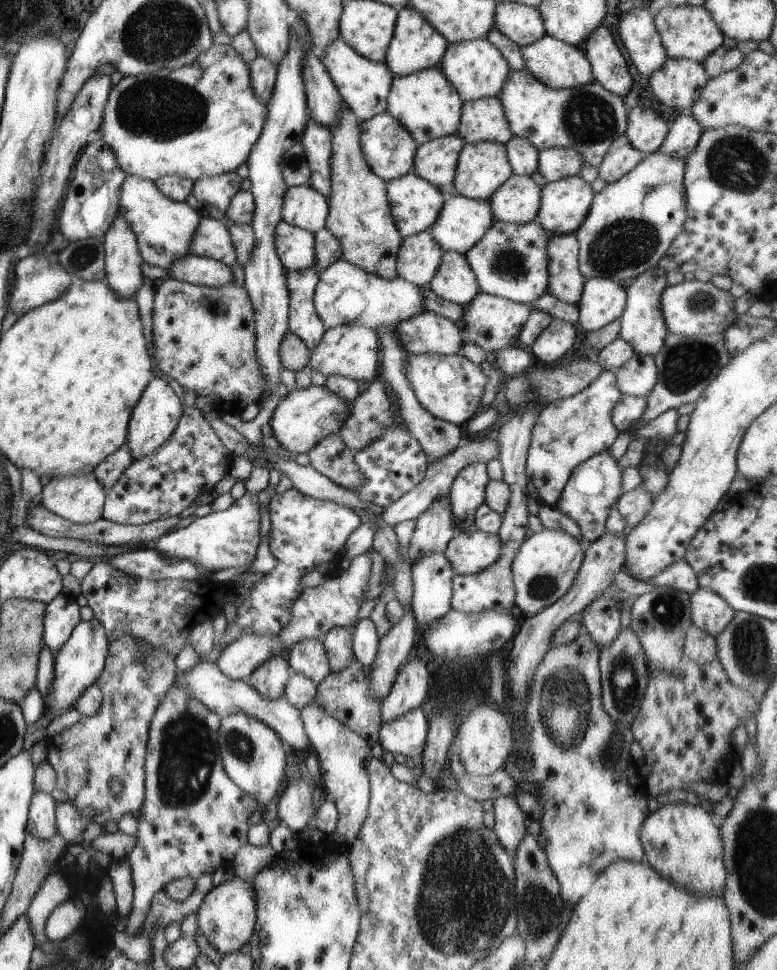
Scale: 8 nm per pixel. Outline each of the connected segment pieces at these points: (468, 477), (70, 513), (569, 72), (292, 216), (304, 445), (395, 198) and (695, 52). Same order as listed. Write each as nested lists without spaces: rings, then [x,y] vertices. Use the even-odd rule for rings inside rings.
[[[471,463],[457,472],[448,490],[448,504],[455,527],[472,530],[474,512],[484,502],[488,479],[486,463]]]
[[[93,473],[45,479],[38,502],[49,512],[75,524],[101,518],[106,491]]]
[[[547,33],[531,44],[520,47],[524,68],[528,70],[539,82],[552,89],[566,89],[581,87],[593,81],[591,67],[584,50],[556,38],[551,38]]]
[[[310,184],[286,188],[280,215],[287,224],[314,233],[324,226],[327,213],[328,200]]]
[[[310,384],[306,388],[291,390],[283,396],[271,413],[268,425],[281,448],[298,455],[307,452],[325,435],[339,430],[350,413],[351,405],[352,403],[343,402],[329,392],[324,385],[316,387]]]
[[[412,170],[386,182],[387,202],[393,224],[403,237],[428,230],[433,224],[445,198],[441,191],[431,186],[429,182],[419,178]]]
[[[683,5],[660,8],[654,18],[654,25],[660,36],[665,54],[669,58],[687,59],[702,63],[723,42],[722,32],[710,18],[703,6]]]

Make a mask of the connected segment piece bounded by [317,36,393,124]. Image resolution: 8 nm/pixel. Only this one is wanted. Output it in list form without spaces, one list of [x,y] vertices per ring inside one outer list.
[[[341,36],[333,39],[321,53],[317,54],[342,98],[343,104],[356,116],[359,124],[386,110],[386,98],[393,75],[384,62],[373,62],[357,54],[350,46],[347,46]]]

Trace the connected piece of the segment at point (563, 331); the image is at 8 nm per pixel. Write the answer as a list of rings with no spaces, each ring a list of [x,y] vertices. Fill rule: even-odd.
[[[551,319],[531,343],[531,355],[541,365],[554,365],[575,342],[575,327],[561,319]]]

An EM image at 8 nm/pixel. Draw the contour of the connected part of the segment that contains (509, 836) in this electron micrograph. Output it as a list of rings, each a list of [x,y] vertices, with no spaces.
[[[503,795],[493,800],[492,810],[494,824],[491,830],[497,836],[499,844],[512,858],[520,840],[526,834],[524,821],[528,817],[521,812],[511,795]]]

